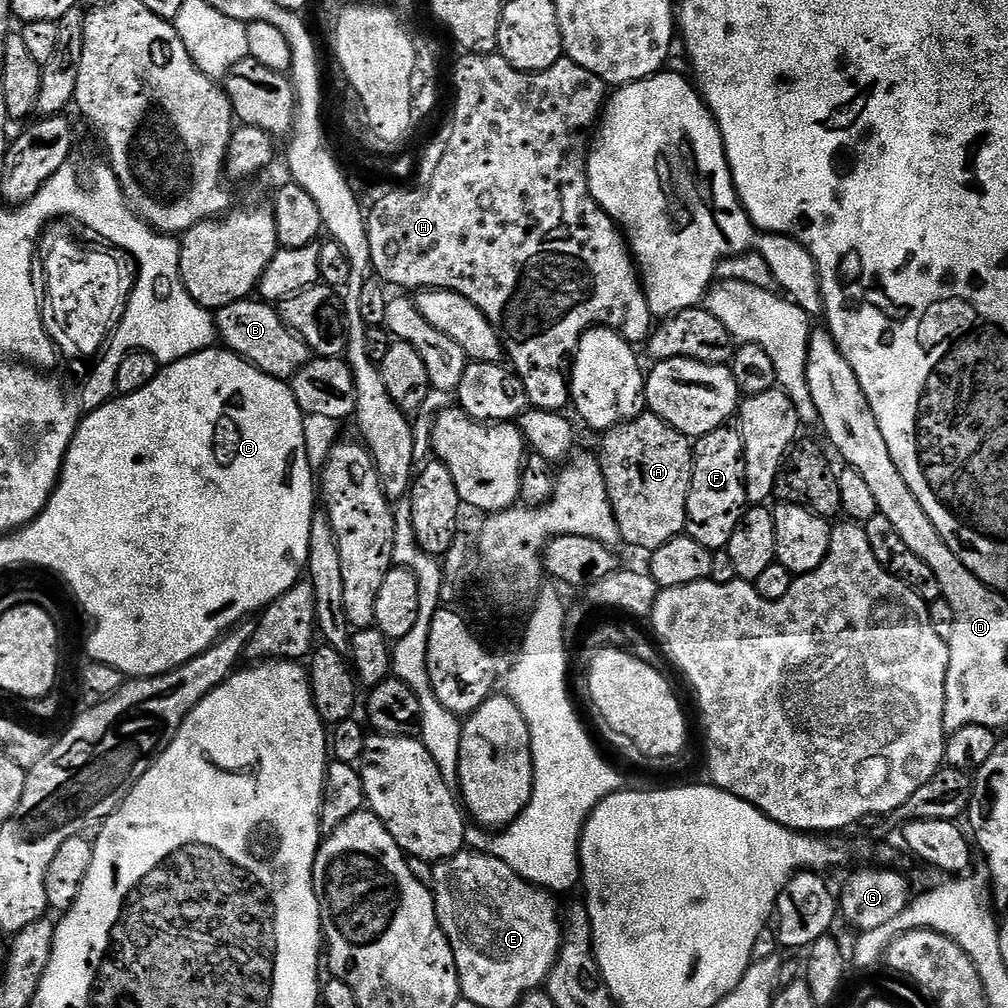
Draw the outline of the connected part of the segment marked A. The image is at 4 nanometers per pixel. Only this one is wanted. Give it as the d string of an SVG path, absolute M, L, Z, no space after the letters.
M651 410L608 429L601 440L598 459L621 541L651 550L681 535L688 526L693 441Z

